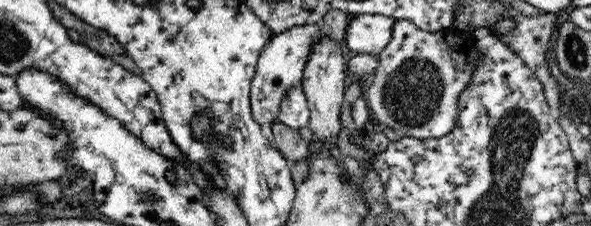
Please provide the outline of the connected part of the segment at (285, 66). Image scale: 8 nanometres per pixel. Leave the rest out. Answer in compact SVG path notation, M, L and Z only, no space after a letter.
M320 24L292 27L273 35L262 49L251 83L250 103L253 120L262 126L267 135L271 124L277 121L280 103L286 91L301 86L311 47L322 37L321 28Z

